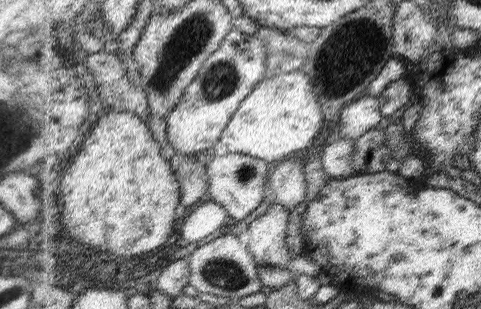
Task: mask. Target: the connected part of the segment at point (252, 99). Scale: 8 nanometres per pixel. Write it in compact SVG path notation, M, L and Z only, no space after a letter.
M304 70L280 77L268 77L242 103L238 113L226 128L221 143L212 154L245 153L266 160L269 164L284 162L313 150L324 131L326 112L312 79Z

